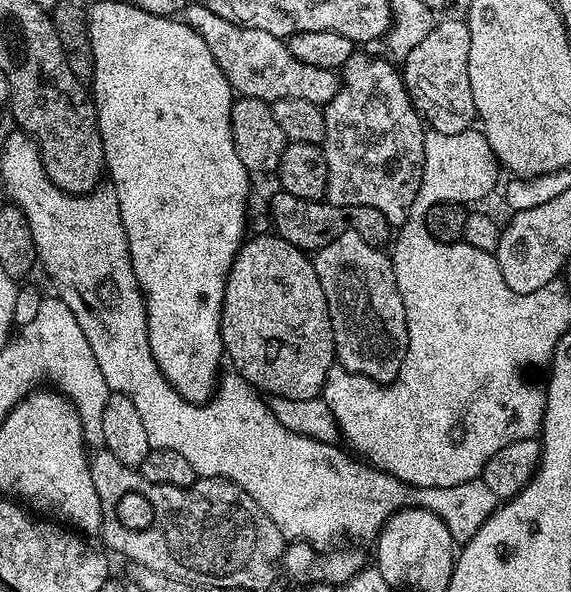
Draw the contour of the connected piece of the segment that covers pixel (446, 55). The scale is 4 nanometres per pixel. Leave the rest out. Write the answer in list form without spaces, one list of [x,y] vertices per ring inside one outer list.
[[[463,18],[440,19],[402,60],[404,88],[431,130],[446,134],[462,133],[477,122],[474,93],[470,93],[469,61],[470,29]]]

